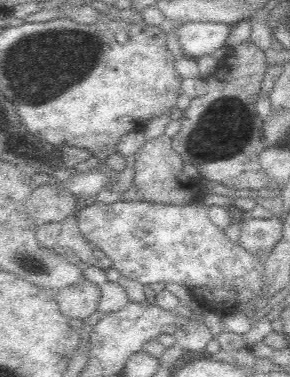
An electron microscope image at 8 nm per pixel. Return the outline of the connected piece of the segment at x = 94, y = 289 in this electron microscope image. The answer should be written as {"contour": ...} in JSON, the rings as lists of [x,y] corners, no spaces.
{"contour":[[[83,275],[77,283],[61,287],[57,301],[63,315],[87,320],[94,311],[98,311],[100,297],[100,286],[87,280]]]}

